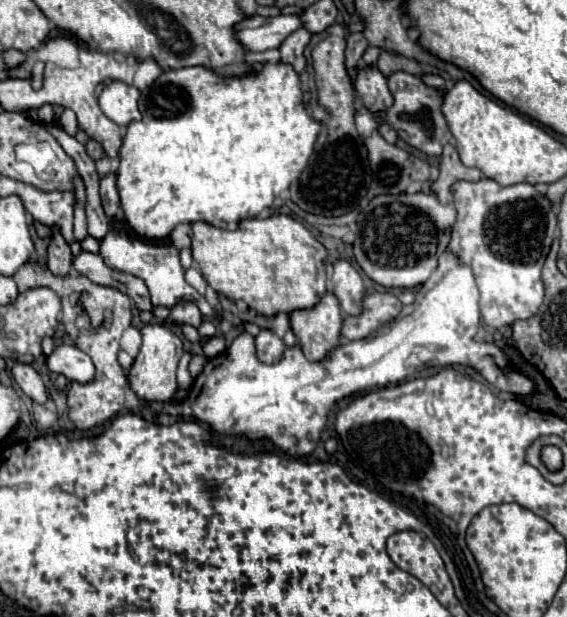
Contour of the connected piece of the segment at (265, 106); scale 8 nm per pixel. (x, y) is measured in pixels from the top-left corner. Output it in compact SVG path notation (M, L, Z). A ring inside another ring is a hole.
M265 64L263 70L245 76L217 76L203 66L165 70L141 92L141 120L127 126L119 150L117 192L127 224L145 238L163 240L177 224L207 222L217 228L237 230L245 218L255 218L299 178L313 152L321 126L303 106L303 90L297 72L289 64Z

